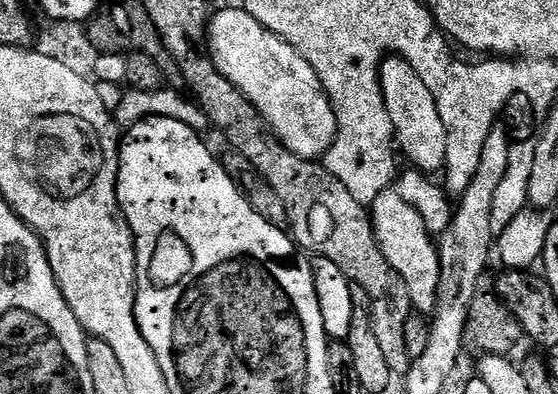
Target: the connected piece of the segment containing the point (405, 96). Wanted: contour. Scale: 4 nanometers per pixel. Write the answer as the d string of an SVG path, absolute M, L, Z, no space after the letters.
M391 54L379 67L379 85L385 98L385 106L389 110L389 118L393 122L395 144L407 155L412 169L424 174L442 173L447 166L447 131L445 122L441 122L441 114L437 110L437 102L433 94L429 94L429 86L421 82L421 74L409 66L409 62L398 54Z

